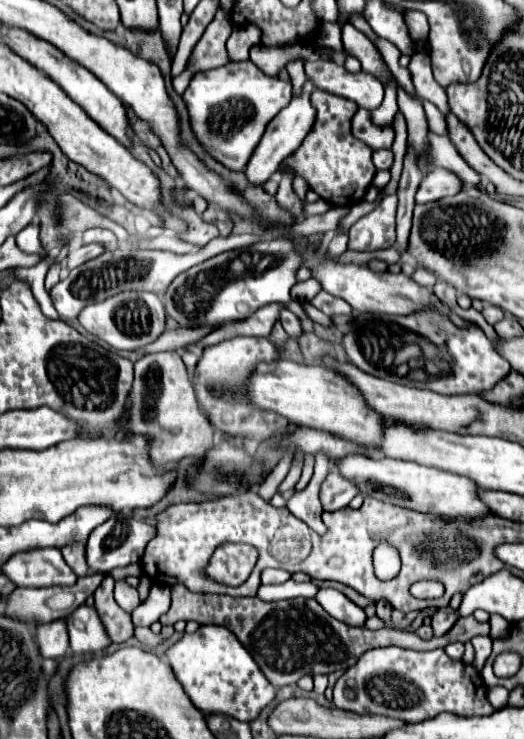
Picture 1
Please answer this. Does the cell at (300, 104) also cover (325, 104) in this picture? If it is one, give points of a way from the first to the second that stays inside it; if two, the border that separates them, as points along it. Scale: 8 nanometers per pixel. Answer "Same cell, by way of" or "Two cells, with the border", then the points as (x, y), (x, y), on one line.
Two cells, with the border (288, 158), (301, 146), (308, 132), (312, 130), (313, 123), (316, 121), (316, 109), (311, 101), (312, 92), (316, 89)

